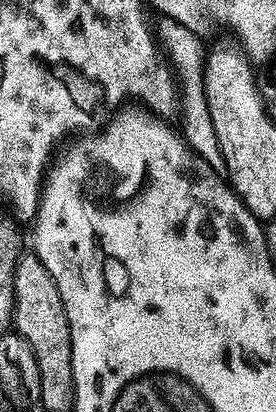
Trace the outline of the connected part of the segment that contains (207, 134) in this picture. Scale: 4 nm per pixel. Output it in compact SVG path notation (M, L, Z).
M164 16L160 20L157 29L155 28L155 35L162 52L164 49L175 71L173 75L176 79L178 90L179 87L181 89L181 117L183 119L181 131L187 144L213 167L213 171L224 174L226 167L221 155L220 145L217 143L216 132L213 130L207 96L204 93L205 48L203 49L201 45L202 40L194 31L187 29L187 27L169 16Z

